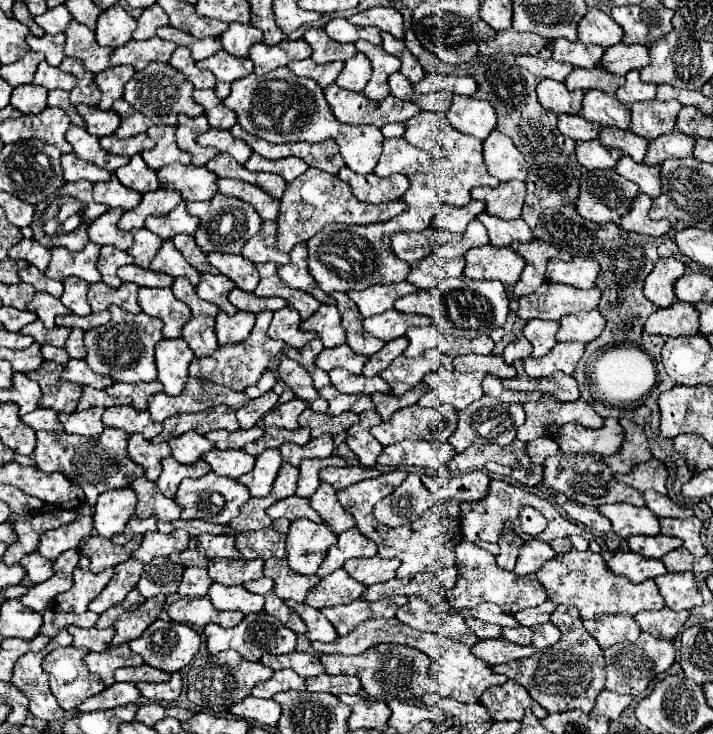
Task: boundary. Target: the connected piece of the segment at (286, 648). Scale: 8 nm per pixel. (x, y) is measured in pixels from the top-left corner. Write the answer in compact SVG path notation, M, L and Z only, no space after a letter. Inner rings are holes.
M264 611L262 613L252 613L252 615L246 615L240 625L232 627L232 629L224 629L220 625L206 625L204 627L204 633L206 633L206 643L208 643L208 651L210 653L220 653L220 651L228 651L228 649L234 649L238 651L244 659L248 661L260 661L260 657L264 653L274 653L274 655L284 655L284 653L292 653L296 649L296 633L290 631L288 627L284 627L276 617L272 615L266 615Z

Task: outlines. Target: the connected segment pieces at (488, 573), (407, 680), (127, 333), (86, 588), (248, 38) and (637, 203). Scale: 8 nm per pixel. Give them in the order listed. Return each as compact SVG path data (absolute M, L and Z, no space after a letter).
M462 541L456 547L456 567L458 567L458 581L452 591L448 591L448 601L454 609L470 609L480 603L496 603L504 613L514 615L520 609L536 607L546 601L546 591L536 581L536 573L532 575L516 575L512 571L500 569L494 561L494 555L480 549L474 543Z
M382 643L376 647L370 647L366 653L360 655L320 655L322 665L326 667L326 673L330 675L356 675L362 681L362 689L378 699L378 701L410 701L416 699L428 691L434 689L430 679L430 657L418 649L398 645L398 643Z
M116 305L108 307L108 311L112 313L112 319L98 329L86 331L84 335L84 343L88 349L86 363L90 365L92 371L110 375L114 377L114 381L128 381L128 383L154 381L158 373L156 363L154 363L154 347L162 339L164 323L146 313L138 313L138 315L126 313L124 309Z
M80 557L78 565L74 567L74 585L70 591L56 597L56 603L64 611L72 613L84 613L88 609L88 603L98 597L98 593L110 583L114 575L114 569L106 569L102 573L90 571L88 557Z
M230 23L228 31L222 33L222 45L224 51L228 51L234 57L248 57L248 49L254 43L262 41L262 31L256 29L254 25L244 25L244 23Z
M638 193L638 197L632 203L632 209L622 215L622 227L626 231L634 231L634 233L642 233L642 235L652 235L652 237L662 237L664 233L668 233L672 229L670 221L662 219L662 221L652 221L648 217L652 199L644 193Z

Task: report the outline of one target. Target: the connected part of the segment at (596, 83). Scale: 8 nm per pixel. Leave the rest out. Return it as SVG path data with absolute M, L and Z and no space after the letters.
M594 67L594 69L572 69L572 73L566 77L566 87L570 91L574 89L598 89L602 93L608 95L616 95L616 91L624 85L624 77L612 75L602 67Z

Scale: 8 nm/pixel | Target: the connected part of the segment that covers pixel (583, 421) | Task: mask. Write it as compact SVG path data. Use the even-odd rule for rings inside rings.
M548 393L538 403L526 403L526 423L518 429L518 439L528 443L536 437L552 437L562 425L576 423L590 429L600 429L604 419L582 397L562 403Z

